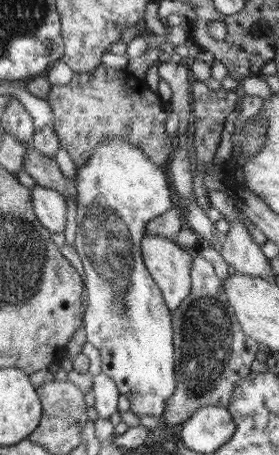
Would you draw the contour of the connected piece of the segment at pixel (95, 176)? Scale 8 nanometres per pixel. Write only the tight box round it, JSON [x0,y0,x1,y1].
[73,138,176,416]

